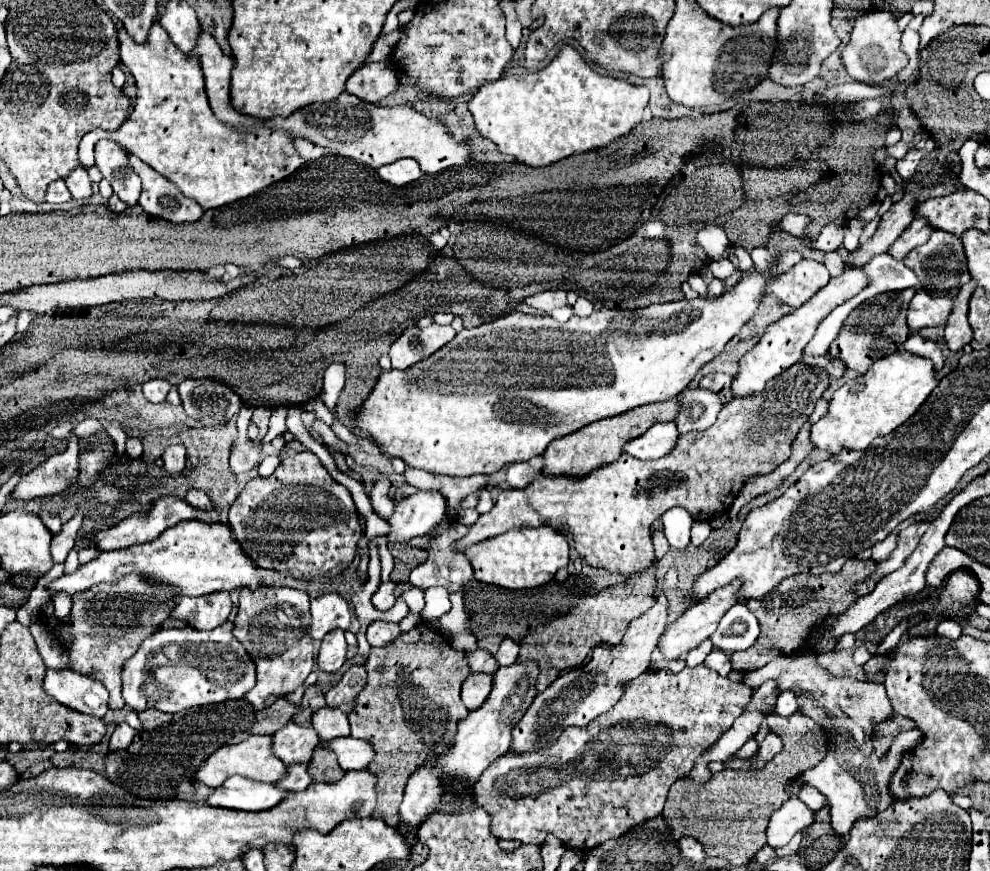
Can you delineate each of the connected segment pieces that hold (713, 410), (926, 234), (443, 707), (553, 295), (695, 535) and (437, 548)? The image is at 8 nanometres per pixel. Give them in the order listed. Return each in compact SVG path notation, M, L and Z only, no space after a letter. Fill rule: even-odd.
M686 388L682 392L682 408L676 416L678 432L684 434L690 430L710 428L720 410L722 410L722 402L718 400L718 396L714 396L714 392Z
M916 218L916 220L908 226L908 230L904 230L902 236L890 246L888 252L890 252L894 258L902 260L910 250L926 244L926 240L930 238L930 232L934 232L934 230L926 224L926 220L918 220L918 218Z
M420 622L390 644L370 648L366 672L368 682L348 714L350 730L354 738L368 740L376 750L368 766L378 776L374 816L382 818L388 826L398 826L398 806L406 780L428 756L440 754L452 742L456 724L468 714L460 700L460 686L470 668L464 654L456 652L436 628Z
M548 290L548 292L540 292L540 294L534 294L534 296L526 298L524 302L526 302L528 306L540 310L540 312L546 312L546 314L550 314L554 308L568 306L566 290Z
M694 522L692 524L692 544L700 546L708 538L710 532L712 532L712 528L708 522Z
M454 522L448 528L436 526L436 528L432 528L430 534L418 536L416 540L408 540L410 546L424 548L428 552L428 560L412 570L409 576L409 582L422 590L433 586L446 586L446 590L450 594L452 592L458 592L464 584L468 584L472 580L472 566L470 566L470 562L466 560L464 554L460 554L460 552L456 552L452 548L452 542L458 540L458 538L462 538L466 532L468 532L468 526L462 526L462 524Z

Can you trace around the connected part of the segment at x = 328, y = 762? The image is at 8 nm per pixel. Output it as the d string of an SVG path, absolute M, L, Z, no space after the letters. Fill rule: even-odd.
M326 748L314 750L314 756L308 764L308 772L314 782L338 782L344 776L344 770L340 768L336 754Z

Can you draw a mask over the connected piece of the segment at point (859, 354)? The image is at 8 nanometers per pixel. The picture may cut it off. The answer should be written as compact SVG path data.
M908 288L906 292L886 292L882 296L870 298L864 304L860 304L846 320L844 328L840 330L840 336L830 344L830 356L844 360L844 364L858 374L864 374L878 358L884 358L892 352L896 352L906 338L910 336L910 328L906 324L906 312L912 296L916 294L914 288Z

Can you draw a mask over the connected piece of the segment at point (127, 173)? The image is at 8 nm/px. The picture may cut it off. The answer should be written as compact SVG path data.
M100 140L94 148L96 168L110 182L114 194L124 202L136 204L140 196L140 178L128 164L128 154L112 140Z

